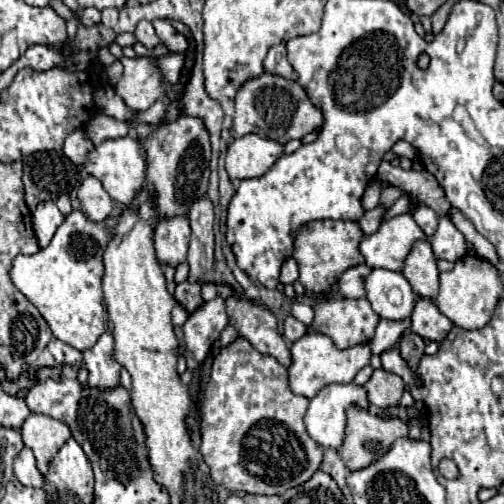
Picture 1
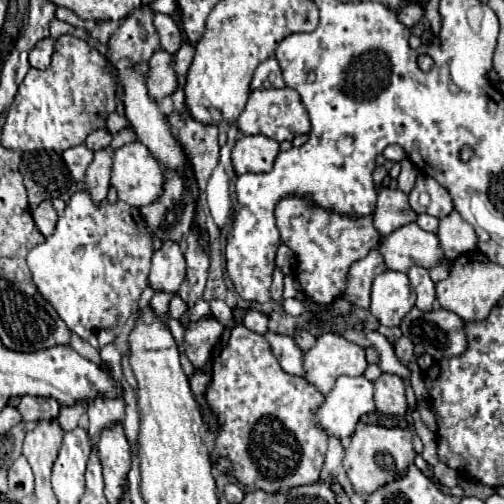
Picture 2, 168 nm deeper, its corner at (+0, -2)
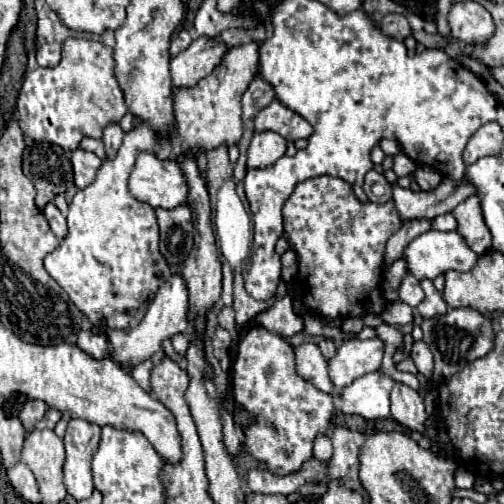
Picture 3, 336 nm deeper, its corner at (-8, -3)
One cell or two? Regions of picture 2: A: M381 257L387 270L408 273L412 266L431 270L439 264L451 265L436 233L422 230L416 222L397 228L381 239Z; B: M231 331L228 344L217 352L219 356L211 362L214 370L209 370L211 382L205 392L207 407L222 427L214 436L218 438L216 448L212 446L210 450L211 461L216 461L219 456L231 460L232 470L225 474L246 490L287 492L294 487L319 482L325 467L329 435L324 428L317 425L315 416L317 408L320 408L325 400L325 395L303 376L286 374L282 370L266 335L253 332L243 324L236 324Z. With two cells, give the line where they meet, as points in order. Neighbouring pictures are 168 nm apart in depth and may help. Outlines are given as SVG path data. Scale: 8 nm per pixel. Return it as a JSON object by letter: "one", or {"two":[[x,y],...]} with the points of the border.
{"A":"one","B":"one"}

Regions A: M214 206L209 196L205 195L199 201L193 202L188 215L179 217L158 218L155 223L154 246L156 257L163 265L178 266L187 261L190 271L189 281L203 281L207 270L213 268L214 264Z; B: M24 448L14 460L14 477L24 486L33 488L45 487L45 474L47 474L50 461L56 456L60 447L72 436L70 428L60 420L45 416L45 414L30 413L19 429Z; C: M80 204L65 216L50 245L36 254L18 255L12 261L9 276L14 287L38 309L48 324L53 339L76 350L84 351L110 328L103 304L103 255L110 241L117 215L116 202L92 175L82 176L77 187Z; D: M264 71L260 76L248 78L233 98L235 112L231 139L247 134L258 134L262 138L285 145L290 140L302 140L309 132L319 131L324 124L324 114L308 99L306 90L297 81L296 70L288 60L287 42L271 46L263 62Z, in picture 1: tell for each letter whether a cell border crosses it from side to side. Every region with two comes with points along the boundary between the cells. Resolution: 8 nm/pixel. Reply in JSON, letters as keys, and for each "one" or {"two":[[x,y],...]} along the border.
{"A":{"two":[[187,215],[190,226],[186,253],[187,260]]},"B":{"two":[[25,446],[33,453],[36,467],[44,475]]},"C":{"two":[[77,207],[93,221],[101,221],[114,213]]},"D":{"two":[[265,72],[268,71],[277,76],[296,81]]}}

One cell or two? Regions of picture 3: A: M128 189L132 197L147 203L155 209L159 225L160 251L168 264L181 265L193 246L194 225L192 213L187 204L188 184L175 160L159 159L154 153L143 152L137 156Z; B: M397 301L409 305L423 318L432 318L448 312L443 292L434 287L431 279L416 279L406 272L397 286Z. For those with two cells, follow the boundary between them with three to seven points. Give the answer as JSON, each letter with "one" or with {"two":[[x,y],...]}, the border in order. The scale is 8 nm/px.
{"A":{"two":[[186,204],[179,204],[169,209],[158,207],[155,210]]},"B":{"two":[[421,280],[420,285],[424,296],[416,309]]}}

